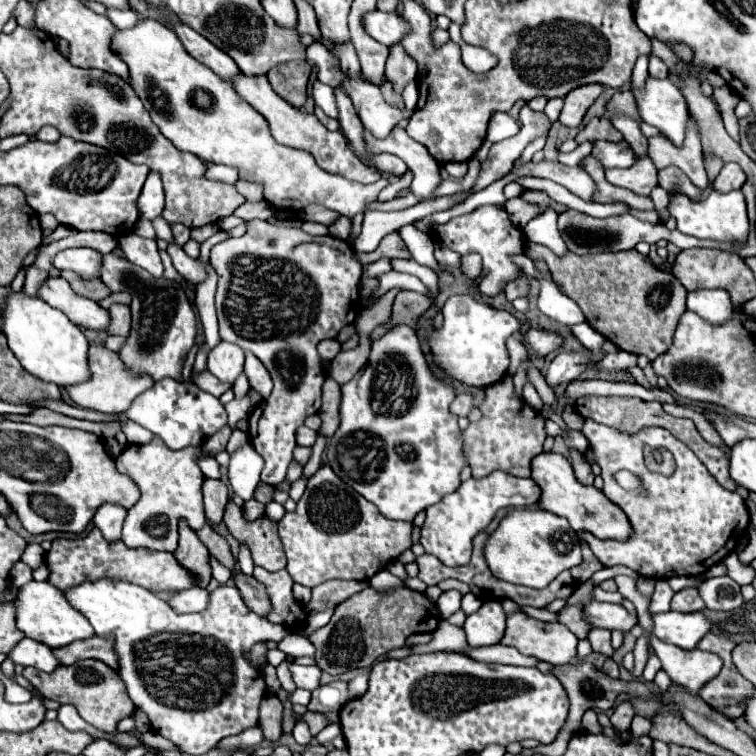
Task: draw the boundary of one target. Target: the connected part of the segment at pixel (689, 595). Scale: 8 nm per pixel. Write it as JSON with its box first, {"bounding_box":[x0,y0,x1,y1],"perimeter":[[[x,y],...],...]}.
{"bounding_box":[670,588,705,612],"perimeter":[[[684,588],[674,594],[670,608],[678,612],[697,612],[702,611],[705,604],[696,588]]]}

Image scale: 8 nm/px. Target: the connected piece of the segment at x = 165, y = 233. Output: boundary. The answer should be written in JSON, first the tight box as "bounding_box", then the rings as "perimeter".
{"bounding_box":[152,216,172,242],"perimeter":[[[162,216],[154,218],[154,220],[152,220],[152,226],[154,226],[154,230],[156,230],[156,238],[162,238],[162,240],[166,240],[166,242],[172,242],[170,226],[168,226],[168,222],[166,222]]]}

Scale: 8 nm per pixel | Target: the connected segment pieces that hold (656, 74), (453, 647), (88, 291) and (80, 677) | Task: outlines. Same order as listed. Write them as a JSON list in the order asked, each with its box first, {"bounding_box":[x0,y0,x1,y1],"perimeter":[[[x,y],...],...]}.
[{"bounding_box":[648,54,668,80],"perimeter":[[[650,54],[648,72],[650,72],[650,76],[652,76],[652,78],[660,78],[660,80],[668,76],[668,68],[666,68],[666,64],[664,64],[658,56],[654,56],[654,54]]]},{"bounding_box":[410,620,468,654],"perimeter":[[[442,620],[438,628],[432,632],[432,640],[428,644],[416,644],[410,646],[414,654],[420,652],[438,652],[438,650],[450,650],[450,652],[464,652],[468,646],[466,634],[460,626],[452,626],[448,620]]]},{"bounding_box":[62,272,110,302],"perimeter":[[[62,272],[62,278],[68,280],[72,290],[84,298],[90,298],[94,302],[100,302],[110,294],[108,286],[102,280],[82,280],[80,276],[74,276],[74,272]]]},{"bounding_box":[24,658,134,734],"perimeter":[[[90,658],[90,660],[76,662],[72,666],[58,666],[54,672],[48,672],[48,674],[42,672],[42,670],[36,670],[36,668],[28,666],[28,668],[24,668],[24,676],[46,698],[56,700],[56,702],[64,702],[64,704],[70,702],[72,706],[76,706],[78,714],[88,724],[92,724],[94,728],[98,728],[102,732],[114,734],[118,720],[134,714],[134,704],[132,704],[132,700],[128,696],[126,684],[122,684],[120,676],[110,666],[106,666],[100,660],[92,660]]]}]

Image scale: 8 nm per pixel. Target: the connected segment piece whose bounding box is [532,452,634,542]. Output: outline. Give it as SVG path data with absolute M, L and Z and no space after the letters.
M552 452L538 454L532 462L532 478L544 494L540 498L540 506L544 510L550 510L552 514L566 518L576 532L584 530L600 540L618 540L618 542L624 542L632 536L634 528L630 526L630 520L624 514L624 510L618 508L618 504L614 504L612 500L608 500L606 494L596 486L586 486L578 482L572 464L562 454L552 454Z

